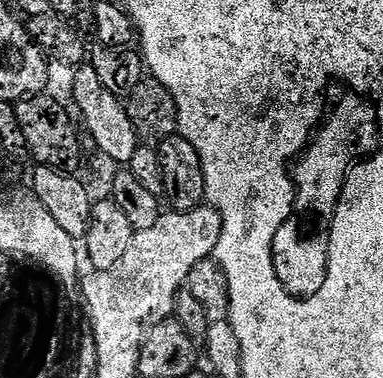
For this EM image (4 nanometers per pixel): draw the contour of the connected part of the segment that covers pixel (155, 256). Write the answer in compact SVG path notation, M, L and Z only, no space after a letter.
M201 206L193 212L175 210L161 215L160 221L150 230L137 232L126 258L109 272L96 272L86 280L83 279L83 301L88 317L88 326L94 332L92 343L96 352L104 356L124 356L124 358L141 358L142 346L153 328L175 313L176 297L187 285L190 274L202 261L215 253L220 238L222 217L215 208Z

